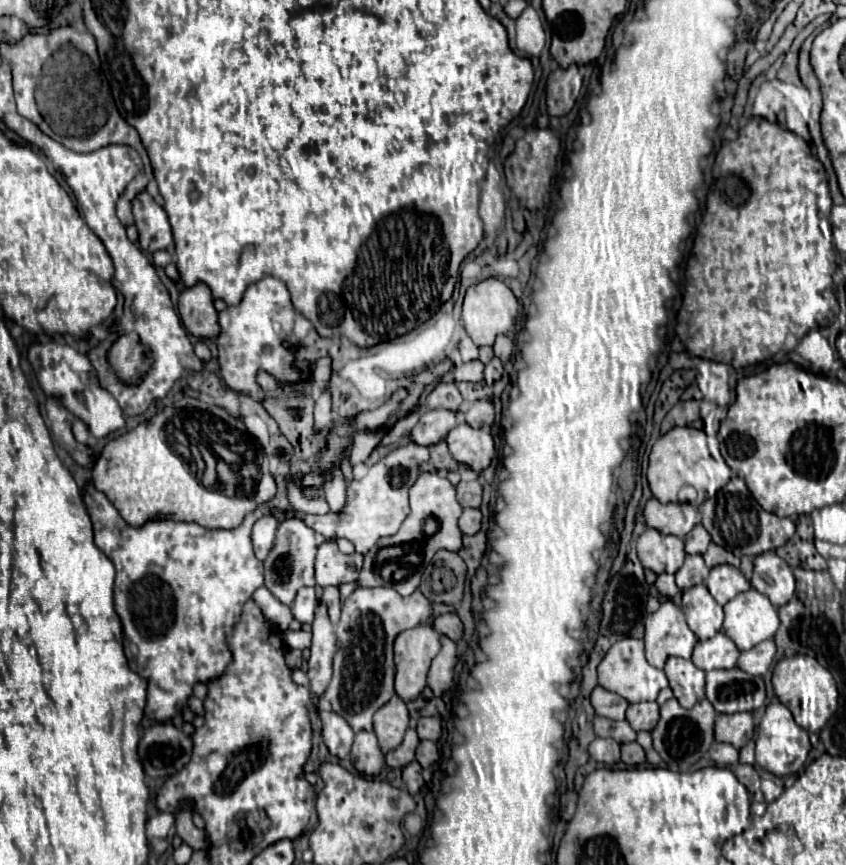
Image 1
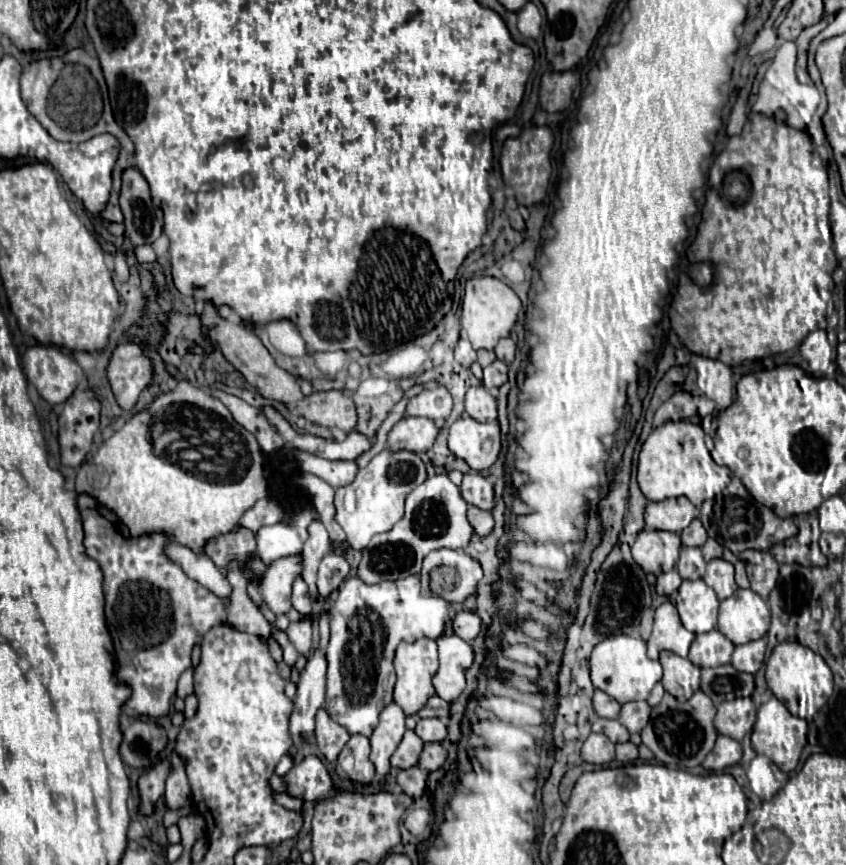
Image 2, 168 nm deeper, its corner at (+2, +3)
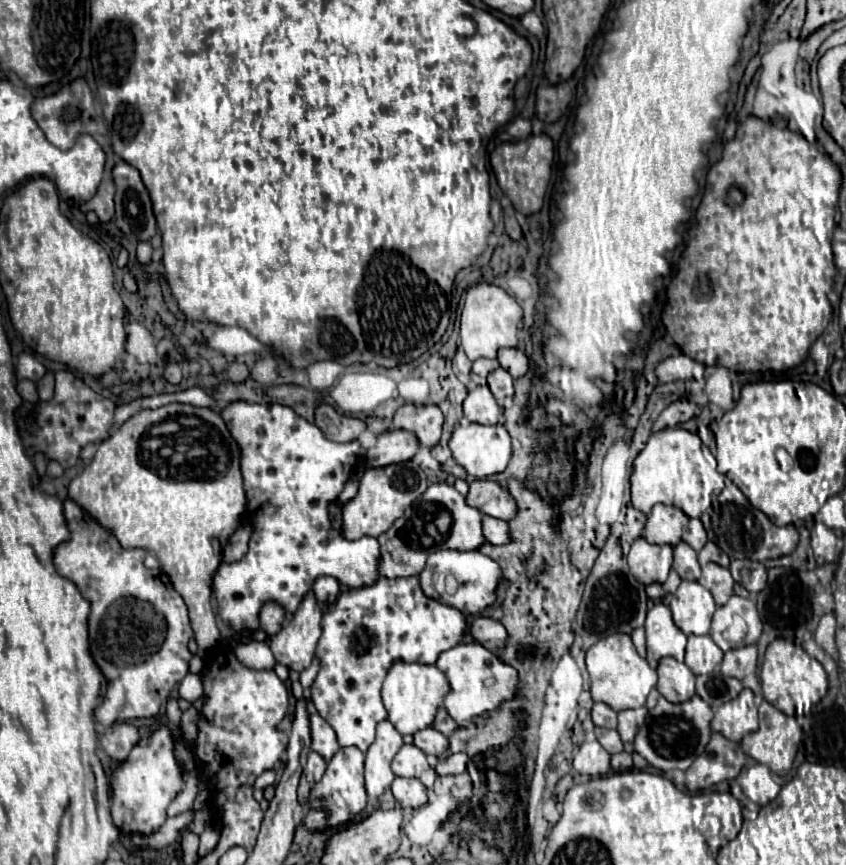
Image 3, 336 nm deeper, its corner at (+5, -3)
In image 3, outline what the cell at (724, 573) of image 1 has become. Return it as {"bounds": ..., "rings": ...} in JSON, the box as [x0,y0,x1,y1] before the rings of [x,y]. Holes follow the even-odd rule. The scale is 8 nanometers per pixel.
{"bounds":[701,564,733,606],"rings":[[[707,564],[703,566],[701,584],[713,594],[713,600],[717,606],[725,604],[733,596],[733,578],[731,572],[719,564]]]}

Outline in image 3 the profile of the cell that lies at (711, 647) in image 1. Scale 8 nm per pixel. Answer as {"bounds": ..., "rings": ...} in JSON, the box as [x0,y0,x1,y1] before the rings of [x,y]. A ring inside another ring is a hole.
{"bounds":[685,634,723,674],"rings":[[[709,634],[705,636],[689,636],[685,650],[685,664],[693,674],[709,674],[723,660],[723,650],[713,642]]]}

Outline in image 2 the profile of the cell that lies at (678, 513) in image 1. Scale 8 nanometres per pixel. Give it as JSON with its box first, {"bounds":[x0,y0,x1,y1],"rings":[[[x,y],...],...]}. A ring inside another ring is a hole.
{"bounds":[644,496,698,534],"rings":[[[684,496],[666,498],[662,502],[648,502],[644,510],[648,530],[668,530],[680,534],[694,518],[698,518],[698,510]]]}

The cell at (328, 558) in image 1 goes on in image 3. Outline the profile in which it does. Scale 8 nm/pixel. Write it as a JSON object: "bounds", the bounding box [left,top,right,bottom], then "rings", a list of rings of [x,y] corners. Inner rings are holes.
{"bounds":[313,576,339,604],"rings":[[[321,576],[313,584],[313,594],[319,604],[333,604],[339,596],[339,582],[331,576]]]}

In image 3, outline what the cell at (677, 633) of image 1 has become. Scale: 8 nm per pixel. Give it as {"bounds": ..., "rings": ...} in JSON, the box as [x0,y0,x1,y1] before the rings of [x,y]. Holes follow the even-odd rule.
{"bounds":[645,604,687,668],"rings":[[[655,604],[647,612],[645,634],[647,634],[647,662],[651,668],[657,668],[657,662],[665,656],[683,660],[687,636],[673,624],[669,606]]]}

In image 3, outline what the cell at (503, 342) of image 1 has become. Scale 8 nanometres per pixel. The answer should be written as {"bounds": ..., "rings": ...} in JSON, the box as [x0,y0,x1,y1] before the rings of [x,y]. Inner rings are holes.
{"bounds":[497,348,529,378],"rings":[[[501,348],[497,356],[501,368],[505,368],[513,378],[521,378],[529,370],[529,358],[517,348]]]}

